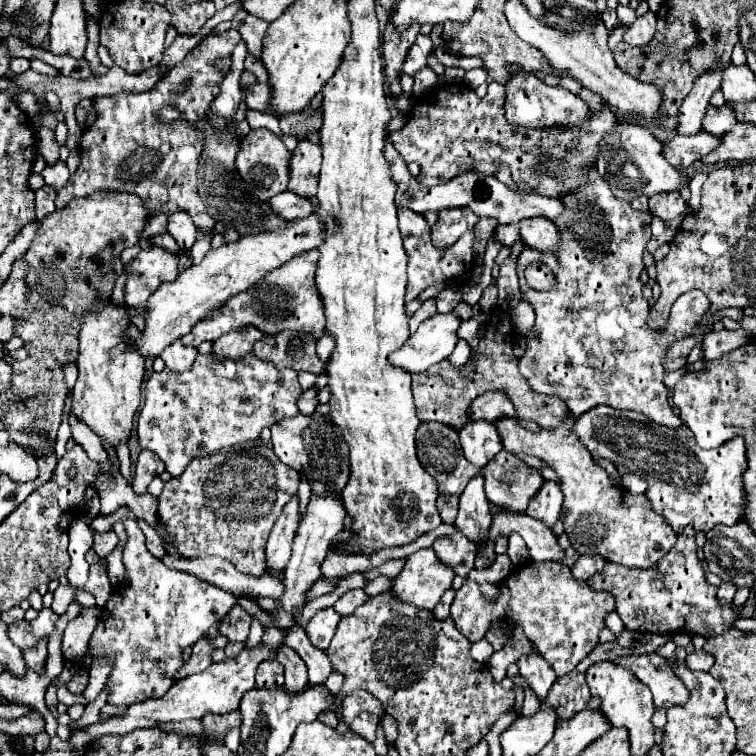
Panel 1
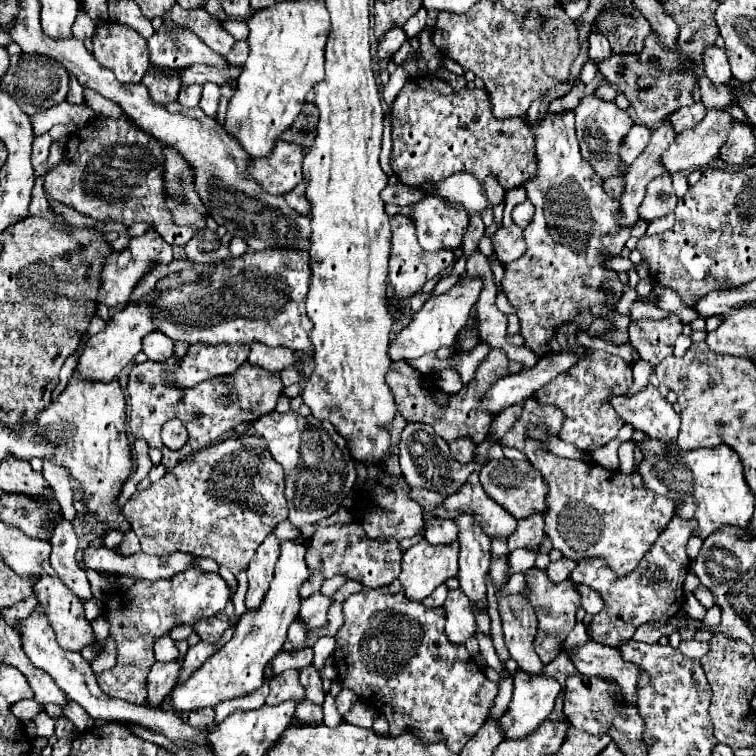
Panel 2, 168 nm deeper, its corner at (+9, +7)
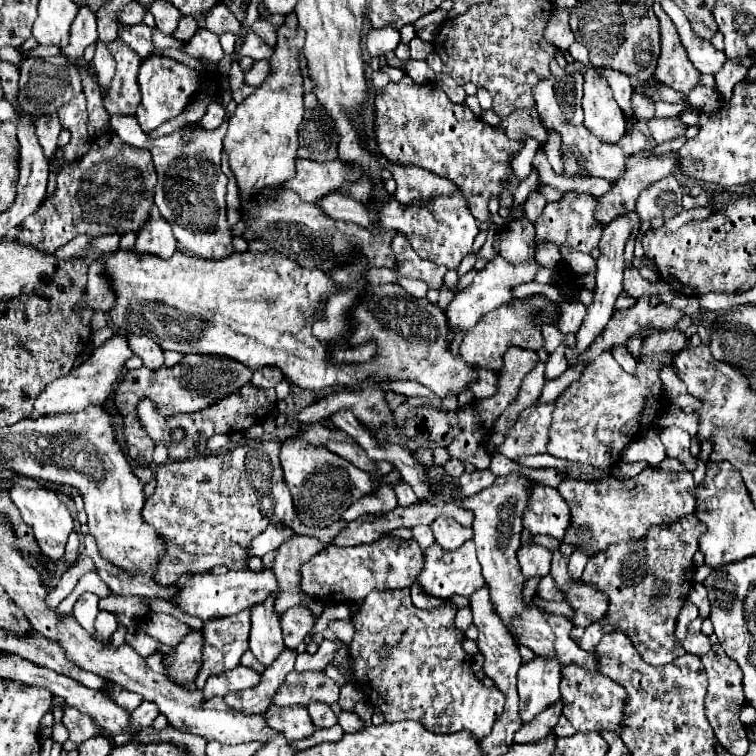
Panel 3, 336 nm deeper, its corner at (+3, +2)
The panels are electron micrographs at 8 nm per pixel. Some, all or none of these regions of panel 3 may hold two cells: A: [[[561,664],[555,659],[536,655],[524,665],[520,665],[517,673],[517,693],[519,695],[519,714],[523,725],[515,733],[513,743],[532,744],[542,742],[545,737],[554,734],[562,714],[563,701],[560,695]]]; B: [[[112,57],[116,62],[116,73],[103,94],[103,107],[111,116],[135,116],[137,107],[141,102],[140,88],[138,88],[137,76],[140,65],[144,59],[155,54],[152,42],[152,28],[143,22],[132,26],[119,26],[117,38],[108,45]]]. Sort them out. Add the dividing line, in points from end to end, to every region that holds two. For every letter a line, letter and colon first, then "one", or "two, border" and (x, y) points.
A: two, border (560, 700), (550, 704), (531, 720), (523, 724)
B: two, border (117, 38), (127, 44), (142, 60)

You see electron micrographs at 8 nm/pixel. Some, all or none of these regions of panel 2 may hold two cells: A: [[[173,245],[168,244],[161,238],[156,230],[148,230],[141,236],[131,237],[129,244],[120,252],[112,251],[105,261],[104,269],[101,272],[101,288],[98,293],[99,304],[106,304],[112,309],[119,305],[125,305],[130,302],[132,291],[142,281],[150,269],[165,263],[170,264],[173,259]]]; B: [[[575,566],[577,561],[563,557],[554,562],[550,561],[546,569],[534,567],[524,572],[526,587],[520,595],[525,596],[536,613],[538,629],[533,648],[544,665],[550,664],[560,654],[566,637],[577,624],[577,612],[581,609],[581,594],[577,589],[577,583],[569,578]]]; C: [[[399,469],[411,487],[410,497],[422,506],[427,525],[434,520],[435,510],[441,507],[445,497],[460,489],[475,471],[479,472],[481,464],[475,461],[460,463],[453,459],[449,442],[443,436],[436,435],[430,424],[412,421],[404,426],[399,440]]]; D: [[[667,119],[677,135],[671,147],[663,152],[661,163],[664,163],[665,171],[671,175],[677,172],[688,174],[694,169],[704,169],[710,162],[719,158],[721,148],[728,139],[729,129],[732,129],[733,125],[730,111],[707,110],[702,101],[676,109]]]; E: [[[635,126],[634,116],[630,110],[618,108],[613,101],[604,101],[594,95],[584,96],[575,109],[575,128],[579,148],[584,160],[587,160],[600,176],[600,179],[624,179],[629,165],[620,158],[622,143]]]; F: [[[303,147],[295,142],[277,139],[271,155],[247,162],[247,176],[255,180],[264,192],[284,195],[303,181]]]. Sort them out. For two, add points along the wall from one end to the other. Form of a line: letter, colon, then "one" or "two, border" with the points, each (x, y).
A: one
B: two, border (545, 569), (547, 577), (552, 582), (568, 578)
C: two, border (411, 488), (416, 486), (424, 487), (445, 496)
D: two, border (707, 110), (694, 127), (677, 133)
E: one
F: one

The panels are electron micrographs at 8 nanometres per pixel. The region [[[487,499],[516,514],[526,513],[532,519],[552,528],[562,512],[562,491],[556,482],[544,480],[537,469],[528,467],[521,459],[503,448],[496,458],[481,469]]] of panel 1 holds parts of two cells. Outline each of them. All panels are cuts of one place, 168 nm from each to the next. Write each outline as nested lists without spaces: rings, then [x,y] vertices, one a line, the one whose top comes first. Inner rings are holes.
[[[504,448],[500,454],[496,455],[496,458],[491,459],[481,469],[481,472],[484,477],[484,490],[487,499],[493,505],[516,514],[526,513],[529,502],[536,498],[541,486],[544,486],[544,478],[541,477],[537,469],[528,467],[521,459]]]
[[[544,480],[536,498],[529,502],[526,514],[552,528],[562,512],[562,491],[556,482]]]

